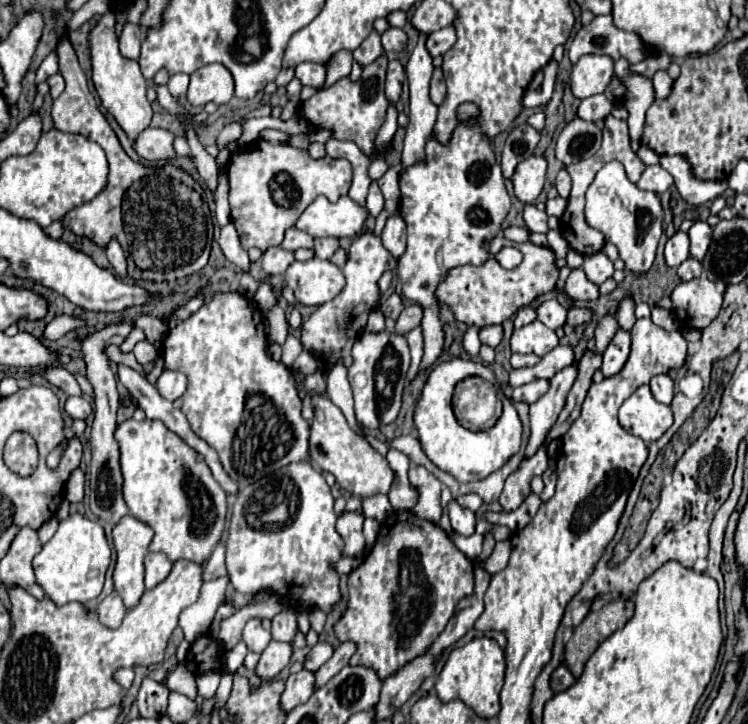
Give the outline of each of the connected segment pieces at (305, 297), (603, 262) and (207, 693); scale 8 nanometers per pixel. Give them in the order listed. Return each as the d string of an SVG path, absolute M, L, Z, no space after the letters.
M310 258L306 262L292 262L284 272L284 284L294 292L304 306L320 306L336 298L346 280L342 270L330 260Z
M596 252L592 256L584 256L582 270L584 270L584 274L590 282L602 284L606 278L612 276L614 266L612 266L612 262L608 260L608 256L604 252Z
M214 670L198 676L198 678L196 678L198 694L200 694L204 700L214 698L214 692L216 692L216 688L218 688L218 680L220 680L220 676L218 676L218 672L214 672Z

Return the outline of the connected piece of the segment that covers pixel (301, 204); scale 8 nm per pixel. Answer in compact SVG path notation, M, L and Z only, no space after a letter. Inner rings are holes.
M254 140L246 146L240 146L238 150L232 152L230 162L226 166L228 182L230 182L230 212L232 212L232 222L240 234L240 240L244 248L260 248L262 252L268 250L270 246L278 246L284 238L284 230L294 226L304 208L310 206L310 202L324 194L330 202L336 202L340 196L348 194L350 184L352 184L352 166L348 160L334 160L330 156L324 156L320 160L312 160L308 152L298 150L290 144L270 144L266 140Z

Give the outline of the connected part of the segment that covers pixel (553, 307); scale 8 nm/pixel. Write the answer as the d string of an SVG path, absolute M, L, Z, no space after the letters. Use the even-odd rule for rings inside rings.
M552 298L552 300L542 302L542 304L536 308L536 312L538 312L538 320L540 320L542 324L546 324L546 326L552 328L552 330L556 330L556 328L564 326L564 322L566 322L566 312L568 312L568 310L566 310L556 298Z

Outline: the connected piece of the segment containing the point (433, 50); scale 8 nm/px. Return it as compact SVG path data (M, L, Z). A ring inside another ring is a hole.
M448 26L448 28L442 28L442 30L436 30L428 36L428 42L426 42L426 48L432 56L440 56L444 52L448 52L456 42L456 28L454 26Z

